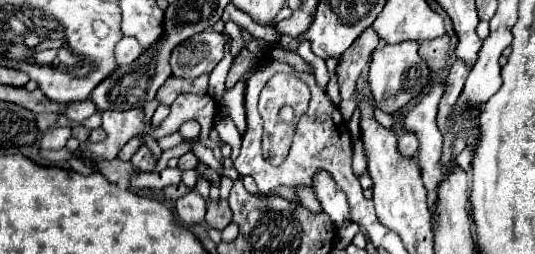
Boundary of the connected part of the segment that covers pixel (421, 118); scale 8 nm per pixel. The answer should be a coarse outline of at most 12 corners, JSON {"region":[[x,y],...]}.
{"region":[[434,82],[416,106],[400,112],[420,140],[418,166],[434,212],[442,134],[436,108],[444,86]]}

